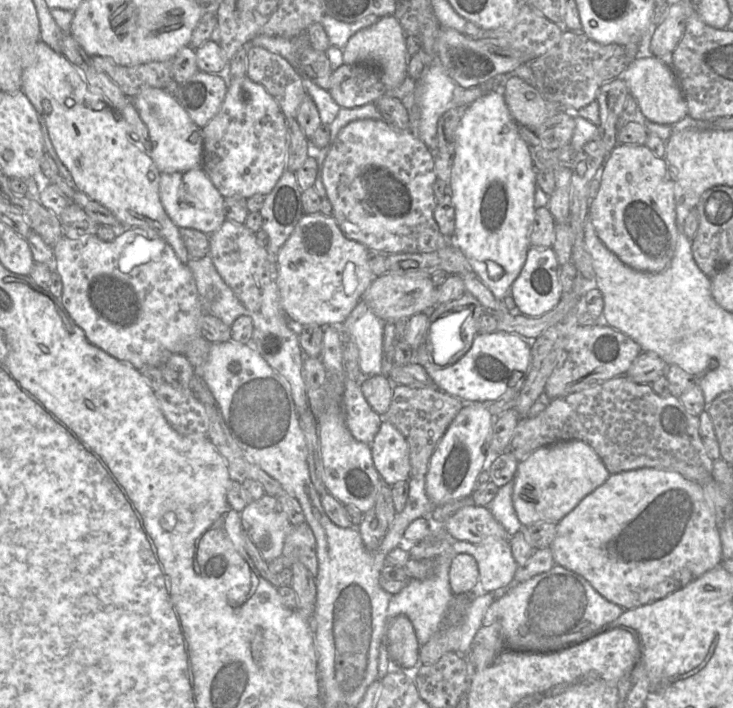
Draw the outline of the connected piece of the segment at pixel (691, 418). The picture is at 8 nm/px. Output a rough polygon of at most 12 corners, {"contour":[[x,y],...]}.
{"contour":[[624,375],[521,417],[508,450],[588,444],[611,475],[713,460],[699,417]]}

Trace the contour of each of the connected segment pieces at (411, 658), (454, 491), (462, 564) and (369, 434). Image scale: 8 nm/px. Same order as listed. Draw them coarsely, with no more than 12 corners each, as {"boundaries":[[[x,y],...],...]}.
{"boundaries":[[[405,615],[388,623],[392,667],[419,662],[420,646]],[[464,405],[430,457],[434,506],[471,495],[494,419]],[[457,554],[450,565],[453,595],[478,590],[479,570],[468,554]],[[345,379],[342,404],[353,437],[370,444],[382,416],[360,382]]]}

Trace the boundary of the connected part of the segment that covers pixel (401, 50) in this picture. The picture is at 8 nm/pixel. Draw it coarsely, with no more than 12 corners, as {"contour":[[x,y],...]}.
{"contour":[[393,15],[356,32],[344,64],[378,69],[386,90],[408,76],[406,35]]}

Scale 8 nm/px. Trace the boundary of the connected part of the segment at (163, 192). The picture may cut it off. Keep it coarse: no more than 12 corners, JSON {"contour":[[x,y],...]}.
{"contour":[[201,166],[161,173],[159,196],[178,228],[210,235],[224,197]]}

